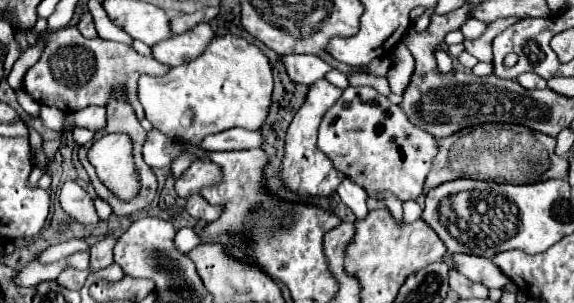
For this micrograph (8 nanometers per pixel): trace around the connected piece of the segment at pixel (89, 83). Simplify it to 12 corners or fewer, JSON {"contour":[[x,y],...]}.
{"contour":[[76,26],[44,34],[26,70],[34,102],[64,112],[134,108],[142,74],[168,68],[132,46],[86,40]]}

